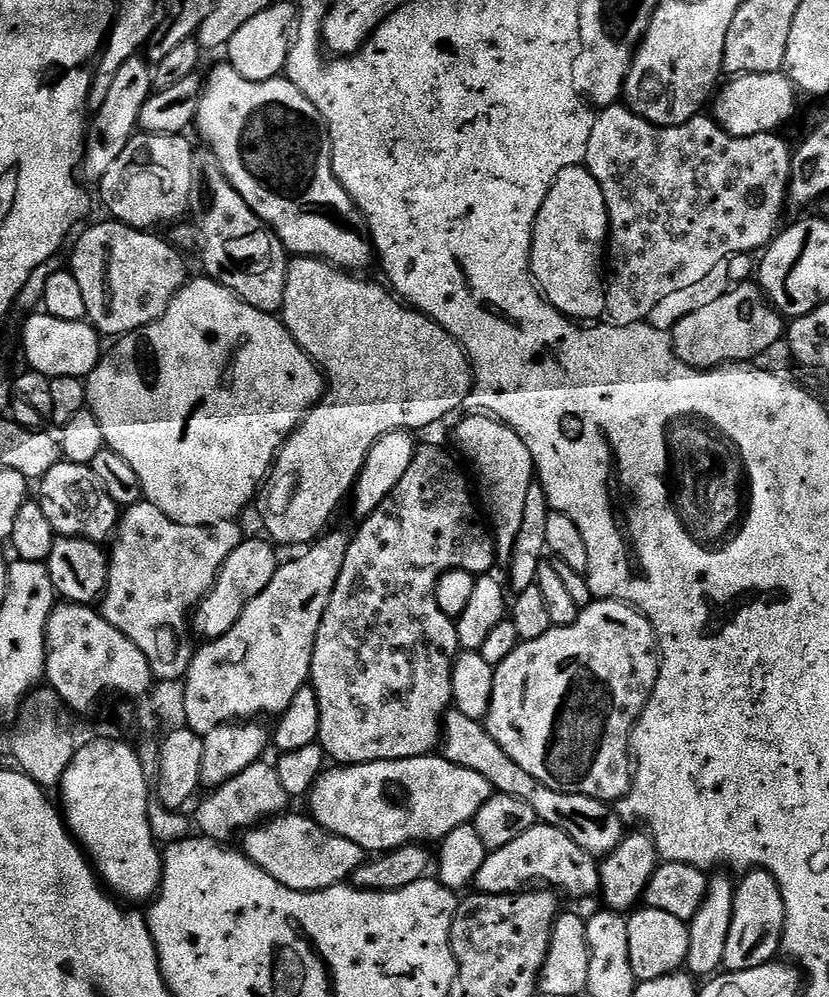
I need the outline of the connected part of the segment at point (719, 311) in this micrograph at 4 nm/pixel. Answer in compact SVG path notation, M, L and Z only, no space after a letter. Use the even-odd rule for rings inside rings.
M749 282L730 290L718 302L705 306L702 310L694 310L694 314L686 314L682 322L672 327L672 349L682 362L686 362L691 368L703 368L705 370L717 366L727 365L729 362L752 362L755 356L768 352L776 343L781 343L786 332L786 320L771 304L764 298L755 283Z

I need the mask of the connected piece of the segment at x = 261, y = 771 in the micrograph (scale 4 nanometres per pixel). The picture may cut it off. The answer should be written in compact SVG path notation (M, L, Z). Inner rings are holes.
M267 762L246 766L242 774L230 778L222 786L211 789L207 795L200 805L195 805L197 808L194 824L197 829L200 827L201 837L217 842L228 842L235 832L244 834L269 818L287 813L290 808L290 798L278 778L278 770Z

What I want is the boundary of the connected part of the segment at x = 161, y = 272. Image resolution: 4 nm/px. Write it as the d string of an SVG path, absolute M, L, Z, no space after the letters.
M107 223L96 224L81 234L80 241L76 244L76 253L72 256L70 271L82 290L88 323L101 337L119 338L129 332L137 332L158 319L170 306L177 292L184 287L186 275L184 276L183 258L175 252L177 249L167 239L159 240L151 231L131 228L128 224Z

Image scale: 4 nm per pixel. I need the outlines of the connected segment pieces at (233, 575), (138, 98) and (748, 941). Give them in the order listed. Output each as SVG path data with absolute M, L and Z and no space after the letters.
M246 538L234 550L234 554L226 558L214 586L190 617L191 627L197 637L204 636L200 638L205 641L222 638L222 634L226 634L226 630L230 630L230 626L242 618L242 610L246 610L246 606L250 606L250 602L254 602L254 598L258 598L258 594L270 586L270 578L274 578L278 567L275 551L277 549L267 539Z
M140 54L122 62L118 74L114 74L114 82L110 82L110 91L106 93L106 102L102 102L102 106L95 109L86 128L82 157L82 176L85 181L99 182L113 168L114 161L122 155L122 150L126 150L132 137L137 135L142 106L146 106L149 96L154 91L153 75L153 69L147 59Z
M753 868L739 877L734 898L734 918L730 918L730 935L726 938L724 968L729 972L754 970L754 966L773 963L784 938L784 899L778 882L764 868Z

